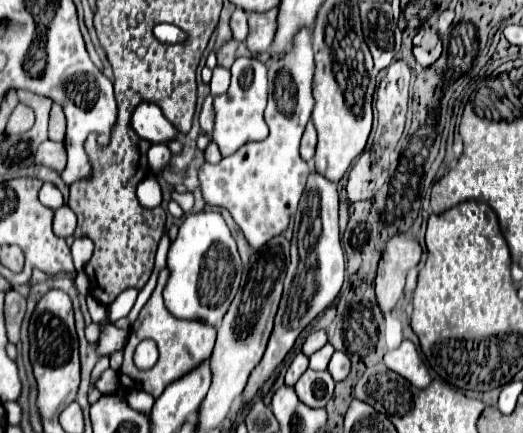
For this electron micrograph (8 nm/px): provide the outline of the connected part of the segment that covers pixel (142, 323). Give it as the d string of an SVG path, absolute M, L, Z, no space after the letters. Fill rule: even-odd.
M168 268L160 270L160 278L158 278L158 284L150 296L150 300L146 302L146 306L140 310L138 314L138 320L132 324L130 328L130 336L128 336L128 344L124 348L124 362L122 362L122 368L118 372L118 378L120 378L120 386L124 390L132 390L132 388L138 388L138 390L144 390L148 394L152 394L154 398L158 398L164 388L168 384L172 384L176 378L182 378L186 376L188 372L192 372L196 366L200 366L200 362L206 362L212 354L212 348L214 348L214 342L216 342L216 328L210 328L208 324L204 322L196 322L196 320L178 320L174 318L166 306L164 306L164 300L162 300L162 290L164 290L164 284L168 280ZM144 338L150 338L158 344L158 350L160 350L160 358L156 362L154 368L150 370L138 370L132 362L132 354L138 346L138 342L142 342Z

